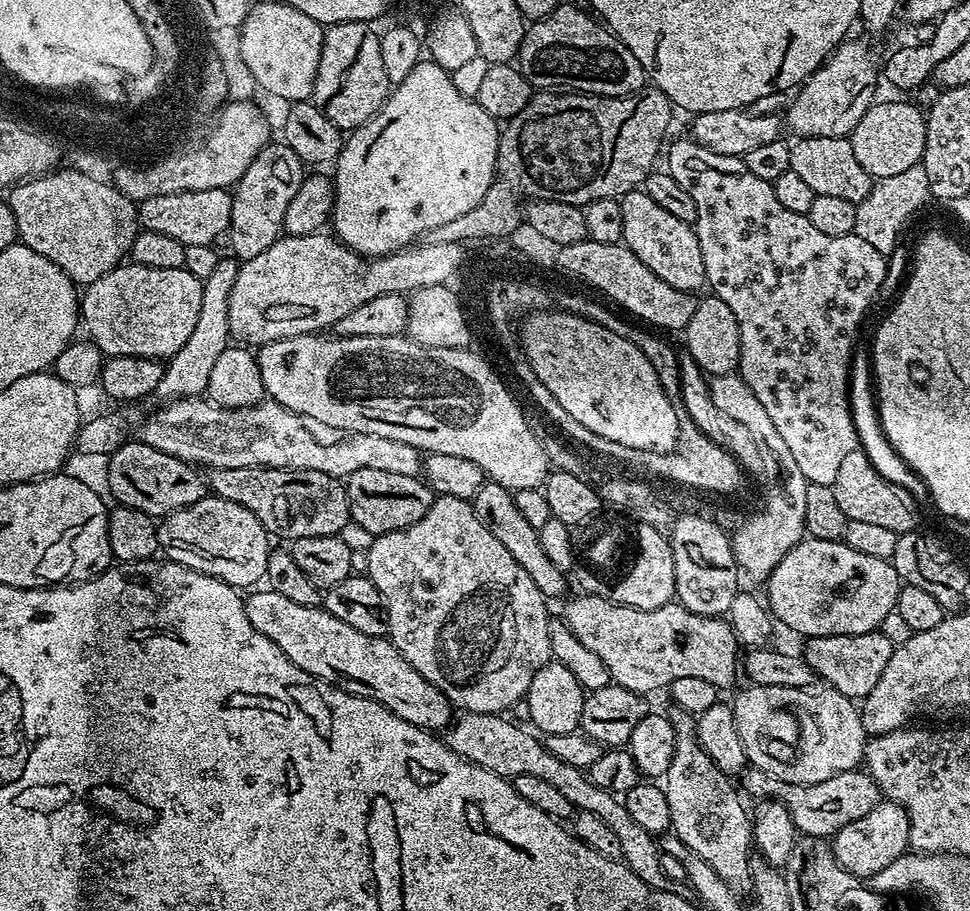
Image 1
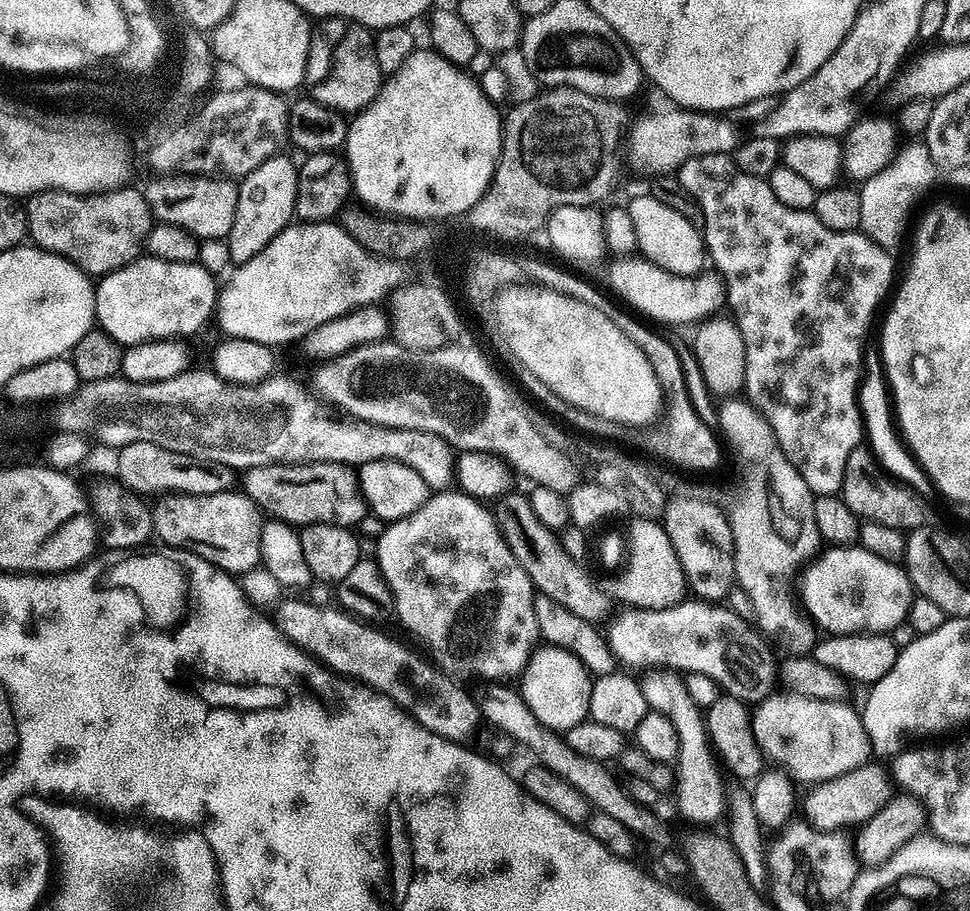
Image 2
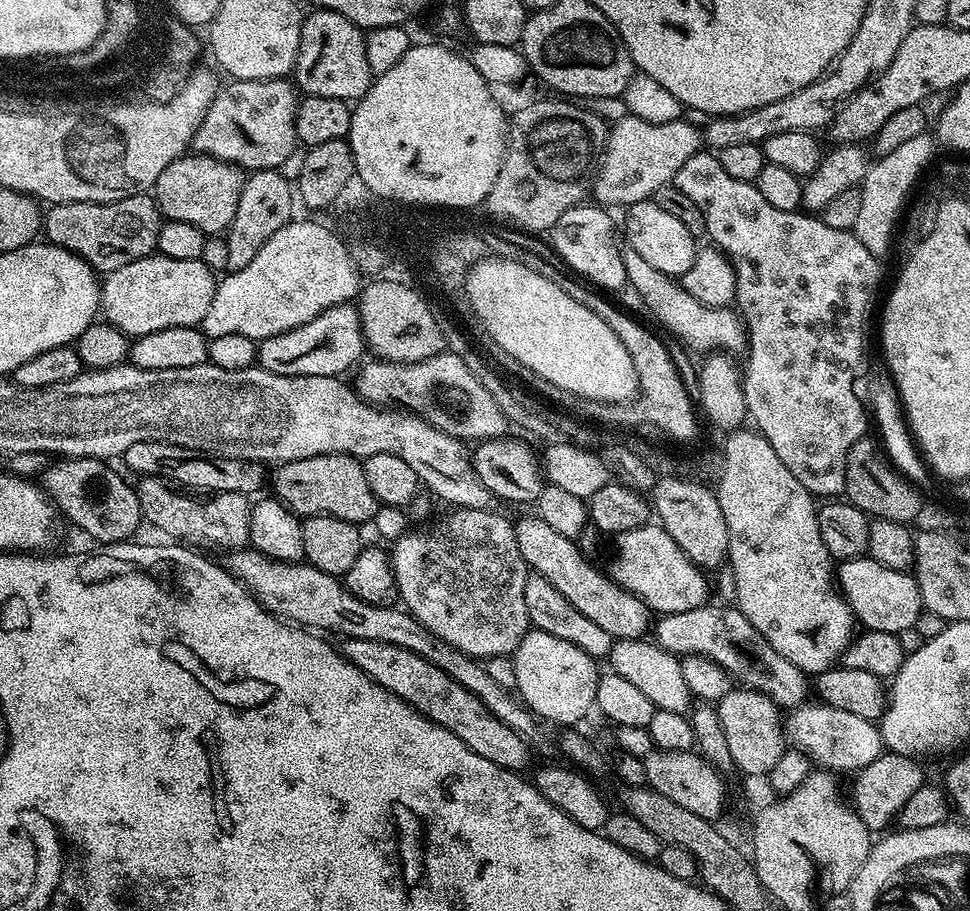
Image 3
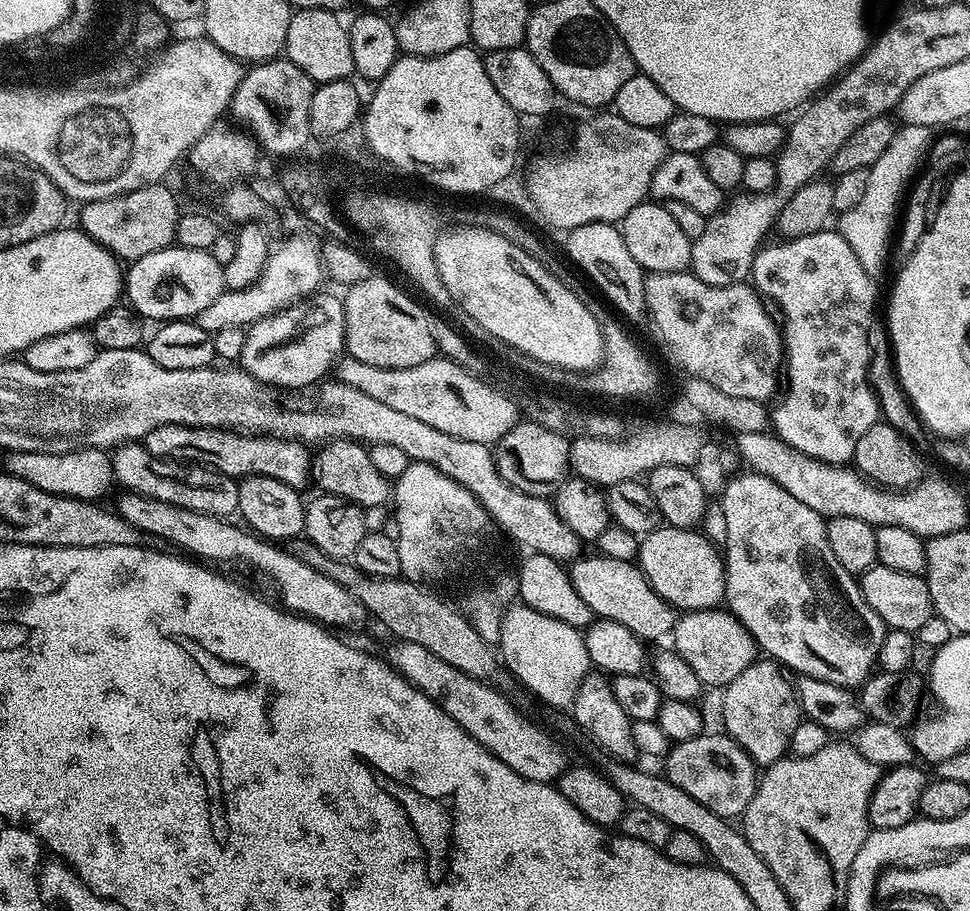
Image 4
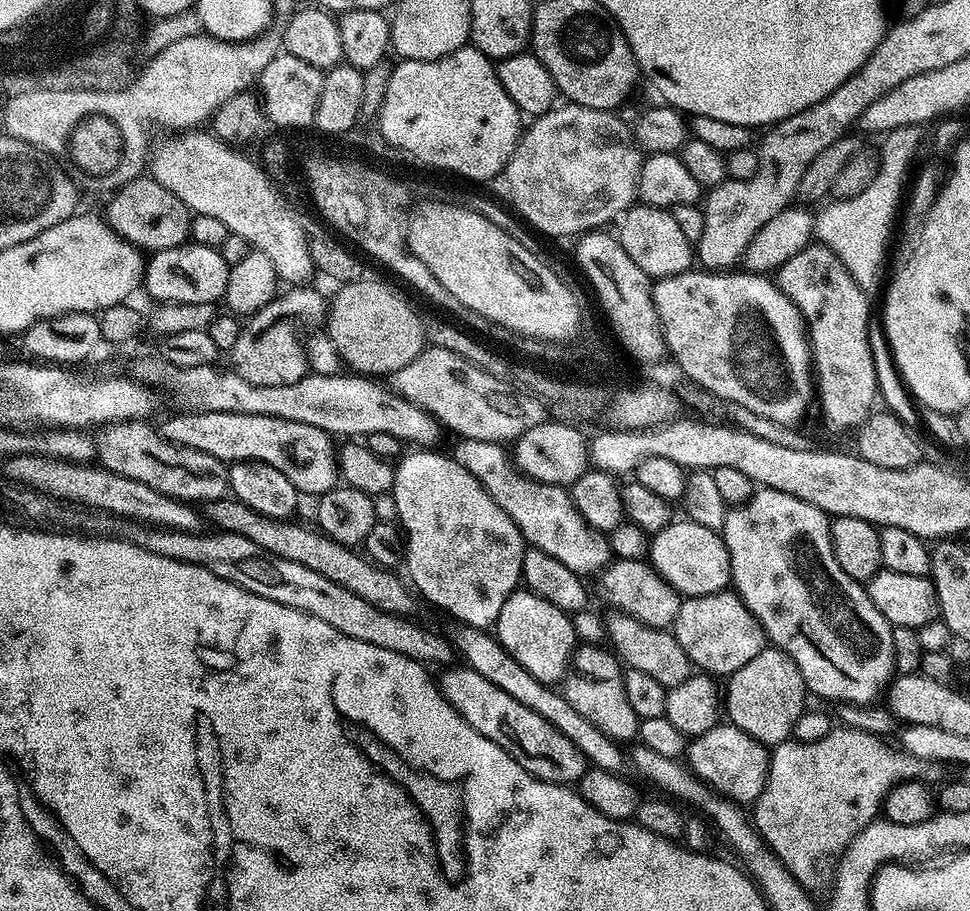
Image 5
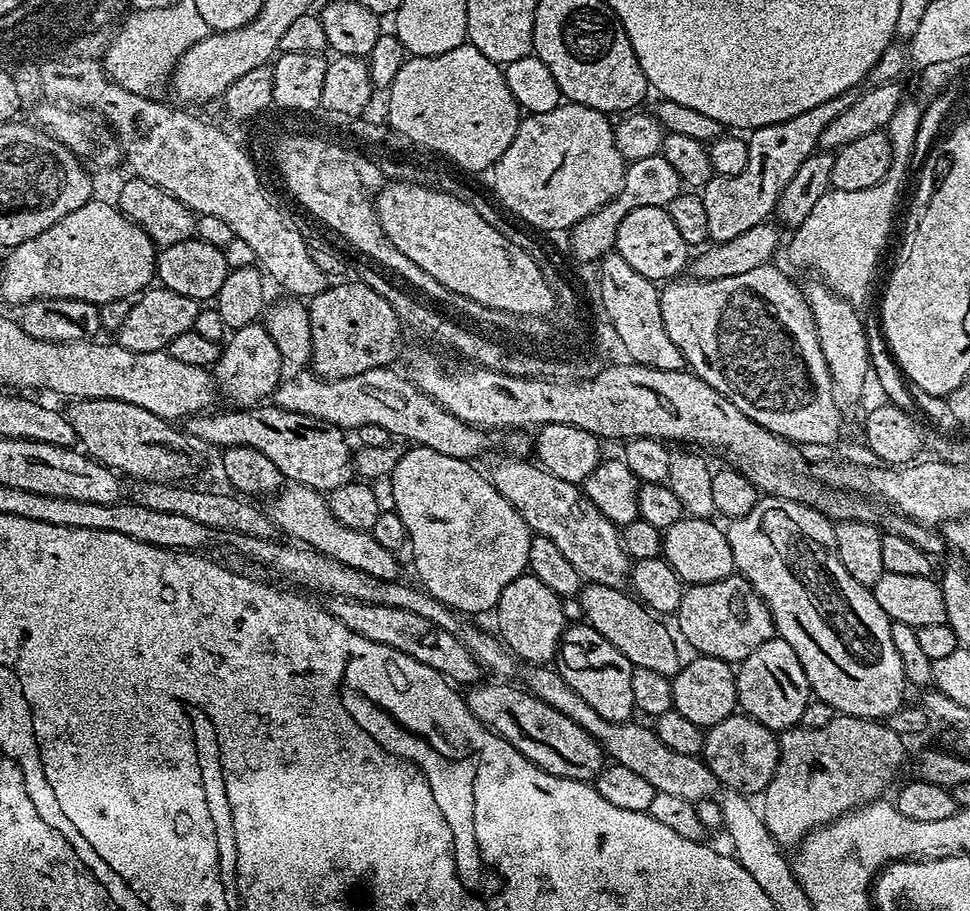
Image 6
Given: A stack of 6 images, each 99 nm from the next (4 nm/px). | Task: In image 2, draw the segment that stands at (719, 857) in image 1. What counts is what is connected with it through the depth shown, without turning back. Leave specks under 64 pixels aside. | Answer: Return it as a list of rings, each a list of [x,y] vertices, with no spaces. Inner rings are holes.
[[[649,669],[641,679],[642,692],[649,709],[670,718],[678,733],[679,754],[676,759],[676,787],[678,808],[696,826],[708,826],[723,817],[725,783],[716,770],[716,760],[708,738],[707,723],[703,709],[699,708],[686,691],[683,677],[673,669]]]

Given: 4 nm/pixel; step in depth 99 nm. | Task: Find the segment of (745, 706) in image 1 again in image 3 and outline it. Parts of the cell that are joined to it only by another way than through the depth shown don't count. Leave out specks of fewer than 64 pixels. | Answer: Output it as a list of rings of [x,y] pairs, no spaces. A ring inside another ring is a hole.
[[[825,704],[810,705],[803,705],[791,715],[793,717],[788,721],[788,732],[791,739],[792,736],[794,738],[793,743],[808,753],[815,763],[834,772],[857,772],[883,755],[880,729],[873,721]]]

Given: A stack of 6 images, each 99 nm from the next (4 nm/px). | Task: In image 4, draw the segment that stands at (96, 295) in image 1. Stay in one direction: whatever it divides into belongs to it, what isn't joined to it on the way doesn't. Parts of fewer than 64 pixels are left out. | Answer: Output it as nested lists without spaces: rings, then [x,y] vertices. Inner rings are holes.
[[[179,246],[163,248],[154,254],[146,254],[146,258],[131,261],[127,265],[122,288],[132,311],[145,321],[187,320],[206,310],[214,298],[226,291],[224,265],[219,264],[209,250],[190,250]]]

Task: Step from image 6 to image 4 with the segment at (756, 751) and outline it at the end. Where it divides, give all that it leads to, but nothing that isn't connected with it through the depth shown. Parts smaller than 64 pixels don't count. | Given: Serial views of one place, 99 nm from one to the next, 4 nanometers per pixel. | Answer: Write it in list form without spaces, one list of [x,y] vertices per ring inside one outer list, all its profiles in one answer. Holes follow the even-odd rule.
[[[701,734],[673,743],[668,755],[663,757],[662,775],[684,790],[692,798],[696,798],[702,806],[708,807],[716,815],[725,818],[743,817],[750,798],[754,798],[758,783],[758,768],[751,758],[738,746],[738,742],[727,734],[708,736]]]

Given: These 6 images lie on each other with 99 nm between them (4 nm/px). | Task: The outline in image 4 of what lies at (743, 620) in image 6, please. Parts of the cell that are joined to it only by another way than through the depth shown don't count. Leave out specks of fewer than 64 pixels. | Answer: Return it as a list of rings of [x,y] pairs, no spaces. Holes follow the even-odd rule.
[[[720,606],[684,612],[677,619],[670,640],[676,643],[675,653],[690,664],[690,669],[709,689],[720,690],[725,684],[734,682],[734,678],[738,678],[738,674],[742,674],[742,670],[746,670],[746,666],[750,666],[758,656],[756,640],[748,633],[746,626],[742,626],[737,616]]]

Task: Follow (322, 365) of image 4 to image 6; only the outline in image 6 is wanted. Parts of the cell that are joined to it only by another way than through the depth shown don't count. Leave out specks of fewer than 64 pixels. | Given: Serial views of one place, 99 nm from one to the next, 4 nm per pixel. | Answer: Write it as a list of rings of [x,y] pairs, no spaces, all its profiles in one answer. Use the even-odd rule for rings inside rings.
[[[257,322],[235,329],[231,340],[223,349],[222,363],[219,365],[218,384],[223,395],[225,392],[236,406],[256,406],[267,401],[282,383],[282,357],[274,338],[264,329],[263,323]]]

